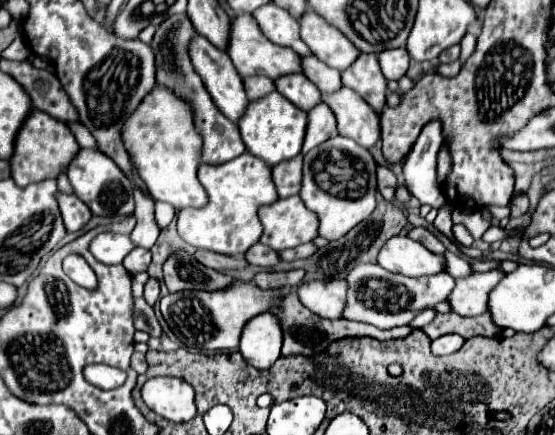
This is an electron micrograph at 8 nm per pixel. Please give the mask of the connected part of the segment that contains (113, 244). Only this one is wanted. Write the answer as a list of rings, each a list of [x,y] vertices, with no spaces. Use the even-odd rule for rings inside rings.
[[[111,231],[99,233],[89,245],[89,251],[93,253],[93,257],[105,265],[121,263],[129,255],[131,249],[135,249],[135,247],[133,247],[129,235],[119,235],[119,233],[111,233]]]

